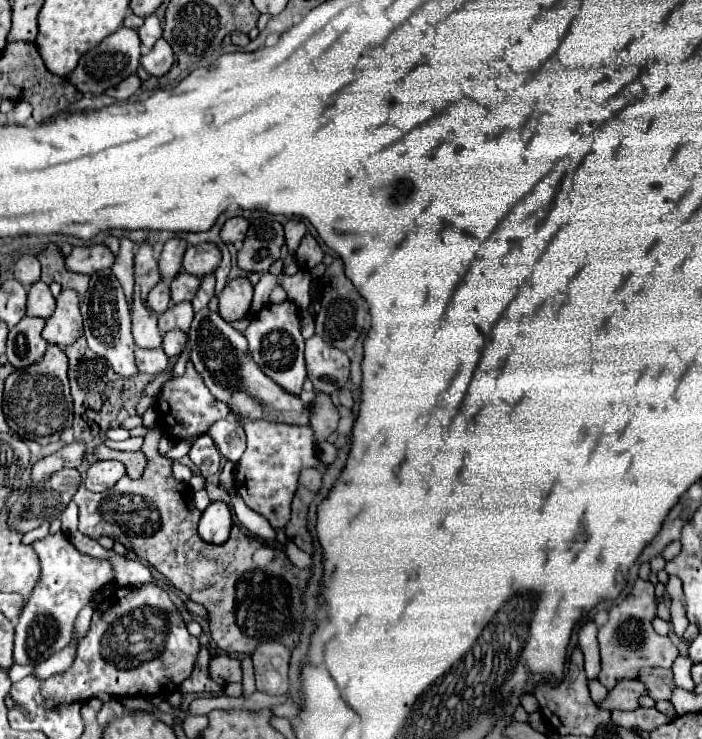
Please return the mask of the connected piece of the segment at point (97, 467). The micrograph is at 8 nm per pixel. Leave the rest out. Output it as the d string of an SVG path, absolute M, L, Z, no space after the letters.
M96 461L88 469L84 485L90 491L106 491L124 475L126 475L126 469L122 463L118 463L118 461Z

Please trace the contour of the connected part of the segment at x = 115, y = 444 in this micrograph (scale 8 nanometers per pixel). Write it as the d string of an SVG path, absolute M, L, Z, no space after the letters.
M130 437L126 441L106 441L106 447L120 449L120 451L138 451L144 443L144 437Z

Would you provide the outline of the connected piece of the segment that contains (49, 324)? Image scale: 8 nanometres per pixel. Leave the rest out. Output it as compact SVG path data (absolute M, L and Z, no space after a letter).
M62 289L60 297L56 299L56 311L46 321L42 337L58 347L72 345L82 335L82 315L80 315L80 301L76 291Z

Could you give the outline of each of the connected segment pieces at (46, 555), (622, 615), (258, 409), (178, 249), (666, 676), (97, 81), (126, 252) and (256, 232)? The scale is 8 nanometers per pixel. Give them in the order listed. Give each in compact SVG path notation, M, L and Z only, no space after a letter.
M62 531L46 535L40 541L32 543L34 551L42 563L42 579L36 585L30 601L22 609L16 623L16 641L14 641L14 661L18 665L46 661L46 657L64 649L74 633L74 621L82 607L86 607L96 591L116 579L114 565L110 559L90 557L80 553L70 537Z
M636 579L628 597L612 605L608 611L608 621L598 629L598 643L600 643L600 657L602 657L602 673L598 681L612 689L620 679L636 679L642 667L666 667L670 669L674 659L678 657L676 645L668 637L660 637L652 629L652 617L656 615L656 601L654 601L654 585L644 579Z
M208 307L196 313L190 331L190 359L196 371L202 375L210 393L228 405L236 421L270 421L270 423L288 423L288 425L310 425L310 405L306 405L298 395L286 393L278 383L270 381L254 365L254 359L248 351L248 341L238 333L230 323L220 315L212 313Z
M170 239L164 243L162 255L160 255L160 275L164 281L170 281L176 273L182 269L182 255L186 251L186 241L184 239Z
M646 669L646 673L642 673L642 677L638 677L644 685L648 695L658 701L658 699L666 699L670 701L674 683L672 683L672 671L666 669Z
M120 27L116 33L108 35L98 47L84 53L78 61L78 67L68 75L68 81L80 93L106 93L110 87L118 85L122 79L136 73L140 61L140 37L136 29Z
M122 239L120 253L116 257L116 263L112 265L112 273L118 277L128 303L132 301L132 293L134 293L134 253L136 253L136 245L130 239Z
M258 217L250 221L244 245L238 251L238 267L246 273L266 273L268 267L280 259L282 245L282 225L270 217Z

